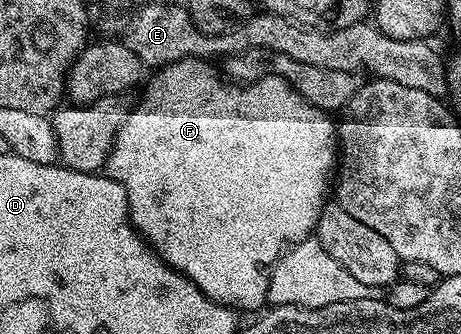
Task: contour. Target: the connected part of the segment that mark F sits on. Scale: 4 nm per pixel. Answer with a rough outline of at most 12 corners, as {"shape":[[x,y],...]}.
{"shape":[[159,68],[106,174],[237,312],[315,232],[338,127],[280,75]]}

